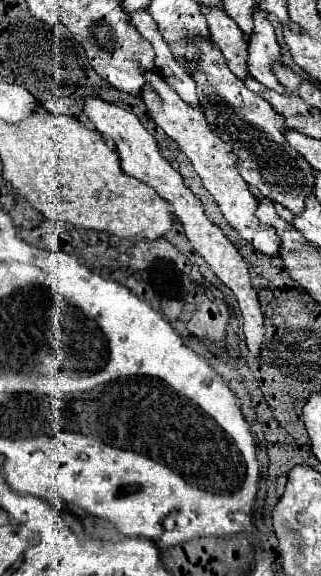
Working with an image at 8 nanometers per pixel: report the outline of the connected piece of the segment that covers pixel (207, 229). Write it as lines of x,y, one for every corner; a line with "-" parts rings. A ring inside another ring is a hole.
90,97
84,103
84,113
86,117
96,125
96,129
106,137
112,139
112,143
116,143
116,151
120,155
120,167
126,175
140,179
142,183
148,183
148,187
152,187
164,201
168,201
174,209
176,219
182,223
186,237
190,239
192,247
204,257
204,261
210,265
210,269
216,273
216,277
236,295
242,317
244,317
244,335
246,335
246,345
248,351
260,359
260,345
264,341
264,313
260,309
260,301
258,301
258,293
250,283
248,277
248,265
244,263
244,259
240,257
240,253
236,251
236,247
230,243
230,239
222,233
220,227
216,227
202,209
200,199
184,185
184,179
180,177
180,173
160,155
156,139
142,127
142,123
138,121
138,117
132,111
126,111
122,107
116,107
112,103
106,103
98,97

